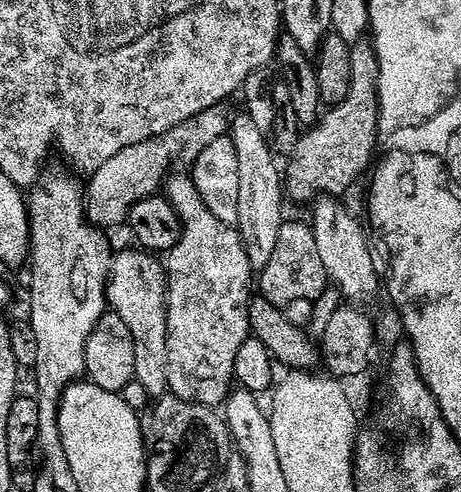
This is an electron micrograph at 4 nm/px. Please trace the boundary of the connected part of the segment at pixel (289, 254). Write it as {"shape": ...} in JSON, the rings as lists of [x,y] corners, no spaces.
{"shape":[[[283,221],[277,234],[276,247],[272,252],[272,257],[260,270],[256,279],[256,287],[260,295],[268,302],[284,309],[297,299],[315,300],[327,287],[327,284],[328,278],[324,264],[320,261],[319,250],[316,249],[316,239],[313,236],[311,224],[306,221],[304,223]]]}

